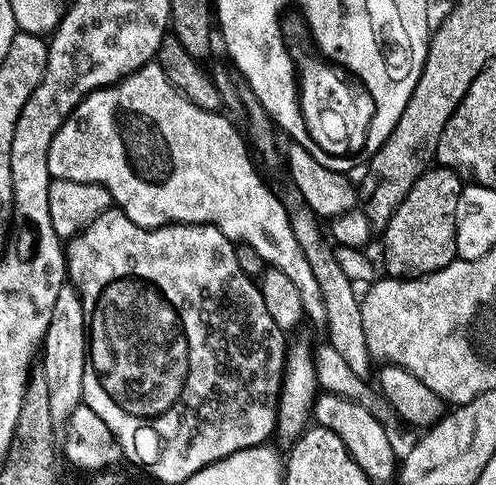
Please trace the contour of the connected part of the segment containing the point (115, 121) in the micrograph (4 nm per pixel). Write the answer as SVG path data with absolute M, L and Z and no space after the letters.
M155 60L142 67L135 74L129 74L121 82L115 82L114 85L106 86L103 90L94 90L66 117L65 124L58 129L52 144L48 148L48 172L51 179L76 180L77 182L87 182L88 184L104 187L109 192L113 205L121 210L123 214L126 214L128 220L132 220L141 226L153 228L171 224L205 224L214 226L220 232L224 232L224 236L235 244L244 243L251 245L259 256L263 258L267 267L279 269L280 272L284 272L285 276L292 280L292 283L296 284L302 297L305 319L308 322L310 320L319 330L325 329L327 318L324 300L321 298L321 292L318 290L316 278L312 274L311 265L308 264L307 259L304 257L304 252L300 250L300 245L296 242L296 236L293 235L292 224L290 223L291 211L262 183L262 178L254 168L253 160L250 159L251 151L248 149L247 141L242 134L242 138L238 135L237 128L229 120L231 121L225 113L205 110L196 104L192 104L192 100L185 98L170 83L164 68Z

